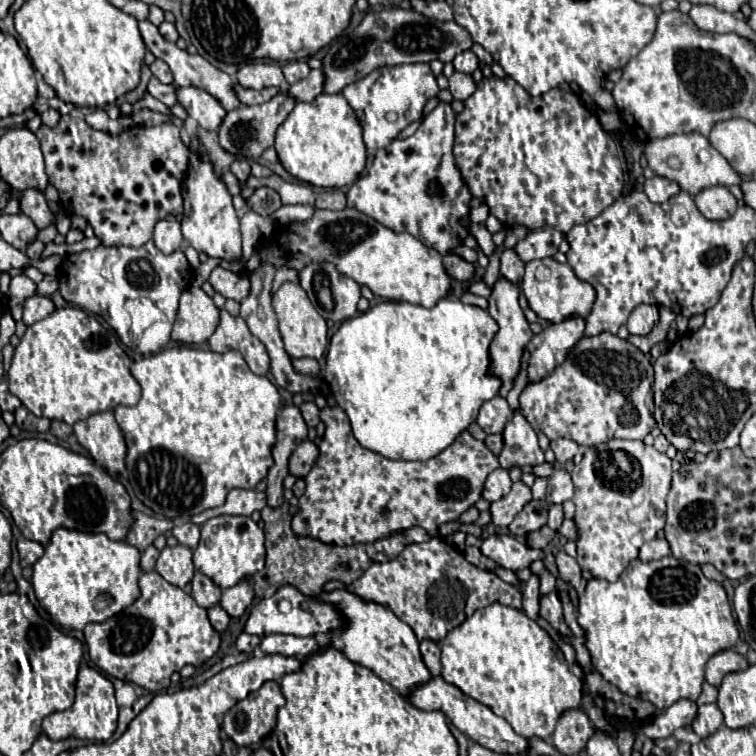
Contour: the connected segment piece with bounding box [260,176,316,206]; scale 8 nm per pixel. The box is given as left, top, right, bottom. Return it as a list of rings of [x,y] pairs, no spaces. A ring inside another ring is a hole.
[[[268,176],[268,178],[260,178],[262,186],[268,186],[272,190],[276,190],[282,198],[282,204],[310,204],[314,206],[314,190],[308,183],[287,182],[282,180],[280,176]]]

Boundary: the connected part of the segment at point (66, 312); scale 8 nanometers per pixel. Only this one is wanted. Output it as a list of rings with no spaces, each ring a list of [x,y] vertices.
[[[76,306],[60,308],[48,318],[26,328],[26,334],[16,346],[12,366],[8,370],[8,384],[10,392],[20,398],[20,402],[32,414],[50,420],[64,420],[70,426],[96,412],[114,410],[118,404],[134,406],[140,400],[140,384],[130,374],[130,358],[120,348],[114,330],[108,328],[106,332],[92,314],[86,314],[82,308]]]

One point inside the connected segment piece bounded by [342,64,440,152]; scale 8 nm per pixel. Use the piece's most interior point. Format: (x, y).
(403, 90)

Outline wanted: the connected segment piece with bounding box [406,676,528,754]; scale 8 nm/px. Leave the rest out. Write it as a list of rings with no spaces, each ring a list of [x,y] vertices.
[[[434,676],[428,682],[416,686],[416,690],[412,690],[406,698],[416,708],[420,708],[420,710],[440,710],[440,712],[444,712],[450,718],[450,722],[460,732],[464,732],[470,740],[474,740],[474,742],[478,742],[478,744],[482,744],[482,746],[486,746],[486,748],[490,748],[494,752],[500,752],[500,754],[518,754],[518,752],[528,750],[528,740],[518,736],[504,718],[496,716],[488,706],[484,706],[478,700],[470,698],[460,688],[444,682],[442,676]]]

